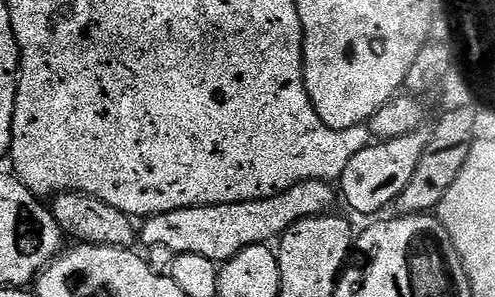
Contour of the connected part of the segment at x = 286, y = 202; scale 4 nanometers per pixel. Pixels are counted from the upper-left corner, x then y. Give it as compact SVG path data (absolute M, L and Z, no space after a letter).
M304 180L291 186L285 192L275 194L271 198L252 200L242 204L209 204L206 208L184 208L171 210L167 214L148 217L145 225L140 225L139 240L149 248L166 248L169 254L182 256L183 254L203 254L203 258L211 258L218 262L230 260L239 254L242 248L249 248L253 244L269 244L276 241L295 222L312 216L324 216L334 211L333 203L338 203L339 196L332 183L324 180Z

